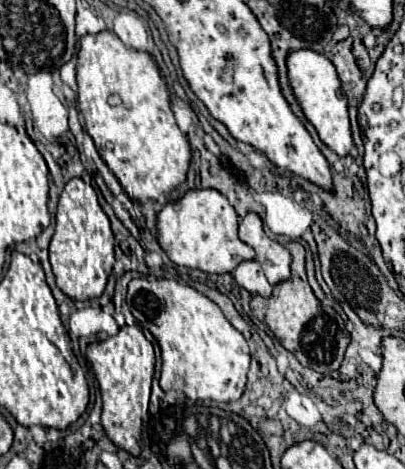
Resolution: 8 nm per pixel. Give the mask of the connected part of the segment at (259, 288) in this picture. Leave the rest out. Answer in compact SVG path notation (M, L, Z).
M256 260L240 262L236 266L236 270L232 272L232 276L250 294L262 294L262 296L270 296L272 294L272 284L266 280L264 270L260 268L260 264Z

